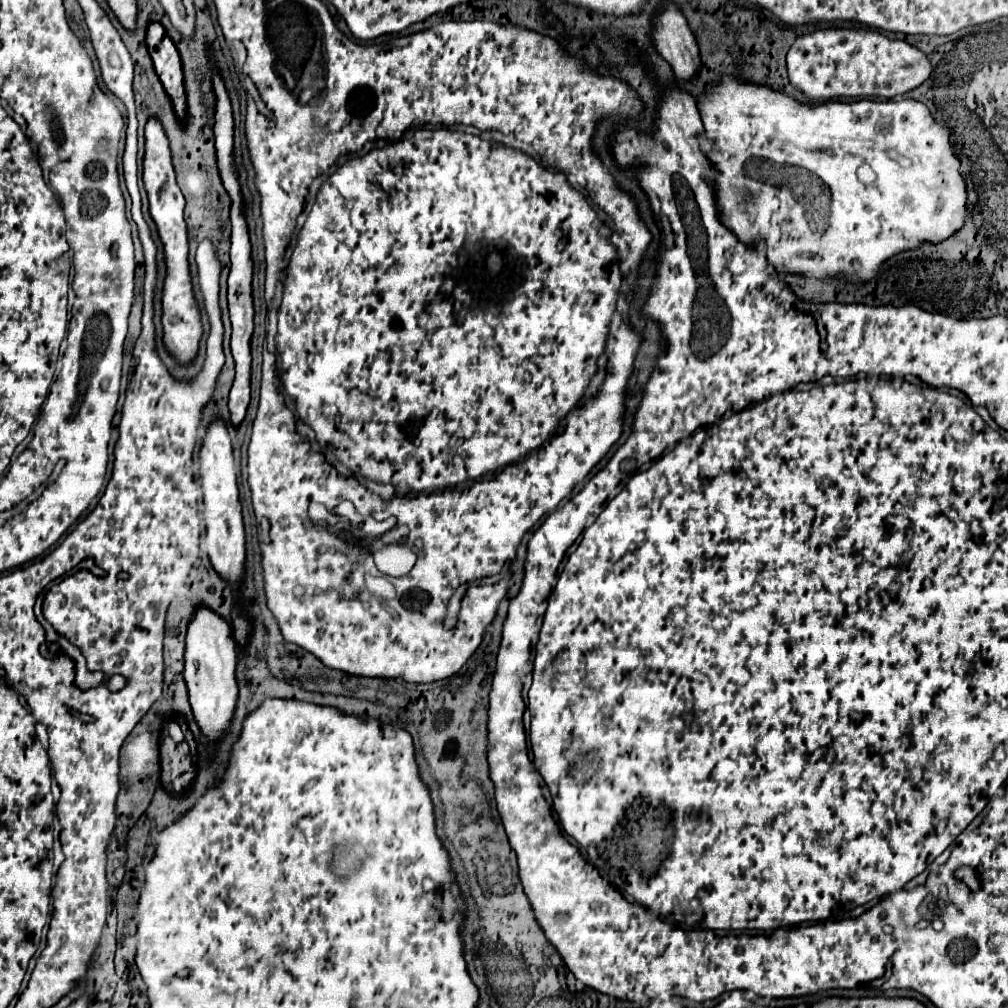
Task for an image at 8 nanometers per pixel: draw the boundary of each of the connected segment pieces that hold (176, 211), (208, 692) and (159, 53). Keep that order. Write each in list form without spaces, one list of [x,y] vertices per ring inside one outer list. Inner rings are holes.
[[[150,117],[146,123],[146,155],[144,155],[144,187],[150,199],[150,215],[158,227],[160,239],[164,243],[164,255],[166,255],[166,267],[168,275],[164,281],[164,343],[170,349],[170,353],[182,361],[188,363],[194,359],[198,351],[198,341],[202,337],[202,323],[200,323],[200,311],[196,305],[196,299],[192,295],[190,285],[190,271],[188,271],[188,239],[186,239],[186,223],[182,217],[184,209],[184,197],[176,185],[174,167],[172,167],[172,155],[170,155],[170,141],[164,133],[164,127],[158,117]]]
[[[196,605],[192,619],[186,631],[186,651],[184,651],[184,679],[190,693],[190,705],[196,715],[196,723],[204,727],[204,735],[208,735],[208,747],[222,737],[228,729],[234,705],[236,705],[236,641],[232,635],[232,625],[228,619],[212,611],[210,607]],[[234,649],[234,651],[224,651]]]
[[[152,21],[148,23],[146,29],[146,45],[148,45],[148,53],[154,61],[154,69],[164,85],[164,89],[168,91],[174,107],[176,107],[176,115],[180,115],[184,119],[184,85],[182,85],[182,65],[180,65],[180,55],[174,47],[174,43],[162,43],[166,37],[166,29]]]

